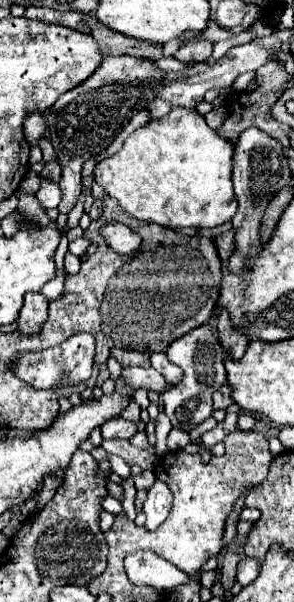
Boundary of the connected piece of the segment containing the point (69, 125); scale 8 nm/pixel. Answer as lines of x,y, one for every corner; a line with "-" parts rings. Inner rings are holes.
123,54
123,56
105,56
103,64
99,66
99,72
95,72
95,76
85,80
79,88
71,90
71,92
65,92
53,104
49,116
45,114
45,118
47,118
47,128
51,128
51,144
53,144
55,152
57,152
57,160
59,160
59,164
63,168
63,176
61,176
61,182
59,182
59,188
63,192
61,202
59,202
59,212
69,214
69,210
79,200
83,162
87,158
91,158
93,154
103,152
137,112
149,108
149,104
155,100
157,92
163,90
167,82
169,82
167,74
161,68
157,68
153,60
135,58
135,56
127,56
127,54

